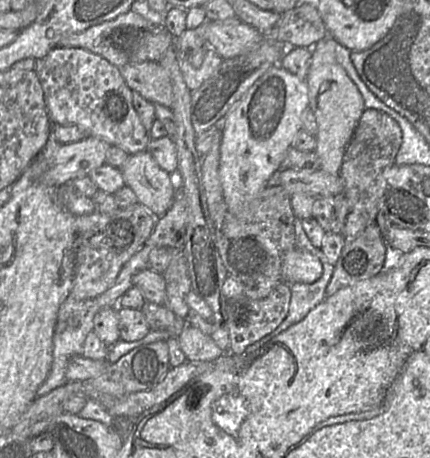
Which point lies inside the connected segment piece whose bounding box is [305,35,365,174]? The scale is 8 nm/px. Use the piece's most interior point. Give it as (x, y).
(334, 99)

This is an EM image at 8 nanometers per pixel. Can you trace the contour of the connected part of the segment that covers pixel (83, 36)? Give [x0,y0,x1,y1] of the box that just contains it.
[56,10,175,67]

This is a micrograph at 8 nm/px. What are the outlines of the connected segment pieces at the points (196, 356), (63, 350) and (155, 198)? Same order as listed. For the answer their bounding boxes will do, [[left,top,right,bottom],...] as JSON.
[[178,325,226,361],[37,295,99,397],[120,151,177,219]]

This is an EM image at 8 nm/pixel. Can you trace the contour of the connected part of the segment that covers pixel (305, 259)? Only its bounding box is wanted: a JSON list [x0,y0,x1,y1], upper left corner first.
[282,246,323,284]

